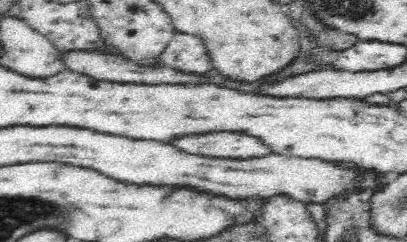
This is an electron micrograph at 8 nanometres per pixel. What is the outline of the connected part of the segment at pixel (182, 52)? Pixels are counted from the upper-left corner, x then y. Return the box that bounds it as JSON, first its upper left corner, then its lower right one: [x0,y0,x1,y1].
[157,31,215,74]

